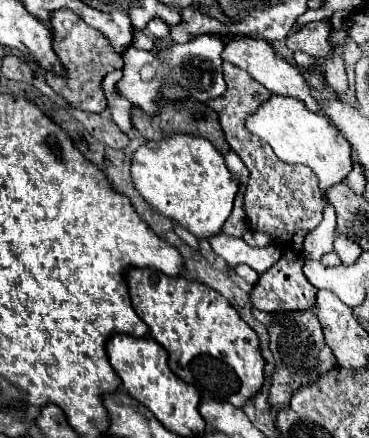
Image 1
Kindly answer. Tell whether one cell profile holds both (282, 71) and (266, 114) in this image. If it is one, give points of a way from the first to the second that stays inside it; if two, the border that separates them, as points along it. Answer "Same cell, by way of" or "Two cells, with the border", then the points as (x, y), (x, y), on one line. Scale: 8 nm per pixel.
Two cells, with the border (270, 94), (299, 98), (300, 100), (304, 101), (304, 104), (306, 104), (308, 110), (311, 110), (315, 113), (322, 112)

